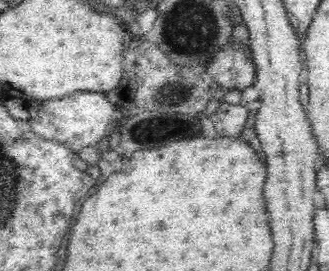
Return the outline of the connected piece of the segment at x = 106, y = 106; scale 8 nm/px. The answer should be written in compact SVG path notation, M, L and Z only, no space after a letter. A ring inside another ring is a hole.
M75 92L61 99L41 100L29 104L29 125L31 132L46 140L56 141L77 153L87 146L108 138L109 127L115 105L106 94L97 92Z

